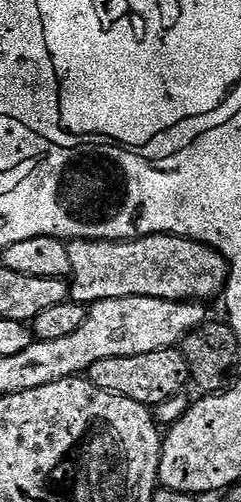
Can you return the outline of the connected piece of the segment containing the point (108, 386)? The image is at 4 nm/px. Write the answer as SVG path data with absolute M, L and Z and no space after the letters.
M176 347L146 351L146 355L114 355L114 359L98 359L98 363L87 369L86 377L102 387L102 391L134 399L134 403L149 407L166 403L166 399L171 397L181 396L185 392L184 384L187 386L190 381L186 359Z

